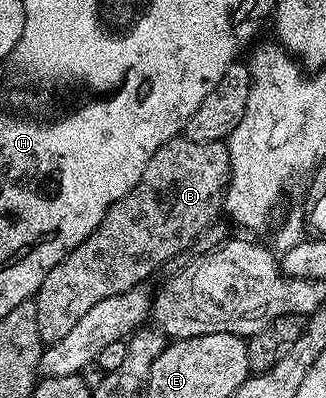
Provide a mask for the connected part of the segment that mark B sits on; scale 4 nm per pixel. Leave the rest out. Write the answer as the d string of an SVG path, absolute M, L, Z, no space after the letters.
M180 134L174 136L169 142L165 142L165 146L161 146L161 150L157 150L157 154L153 154L153 158L149 158L149 166L145 166L145 174L141 174L141 182L137 182L137 186L133 186L133 190L129 190L129 194L125 194L125 198L116 200L108 208L105 218L101 218L97 230L93 230L93 234L89 238L85 238L85 242L81 242L81 246L73 249L65 259L57 262L57 266L53 266L53 270L49 270L45 282L41 282L41 286L33 299L37 306L37 330L41 330L41 338L44 342L65 338L65 334L69 334L69 330L73 330L73 326L77 326L77 322L81 322L81 318L85 314L89 314L89 310L93 310L93 306L97 306L97 302L101 302L101 298L109 298L113 294L121 294L125 290L142 285L144 282L147 282L143 280L149 279L166 260L171 260L174 256L181 255L190 244L192 247L199 237L220 219L219 216L223 212L223 196L227 192L227 182L230 175L229 150L224 141L214 140L213 142L202 144L188 138L186 135Z

